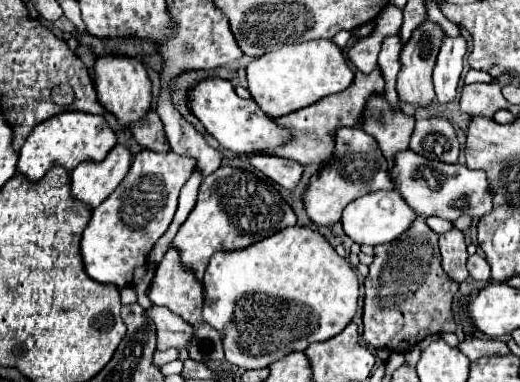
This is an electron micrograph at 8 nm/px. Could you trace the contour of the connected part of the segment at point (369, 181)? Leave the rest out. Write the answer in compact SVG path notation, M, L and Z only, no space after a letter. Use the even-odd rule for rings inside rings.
M339 128L335 132L335 160L325 164L317 176L309 180L309 186L303 192L303 204L307 216L319 226L331 226L341 220L345 204L351 200L375 192L375 190L393 190L393 182L387 174L387 160L383 158L373 136L365 134L361 128Z

